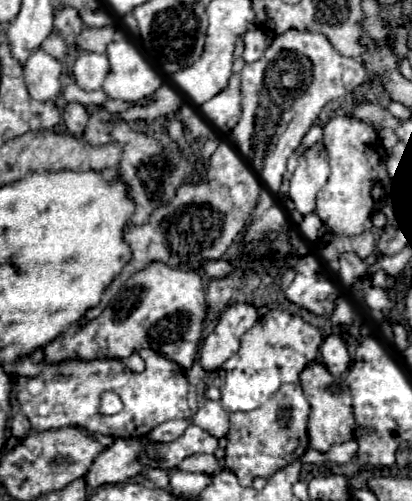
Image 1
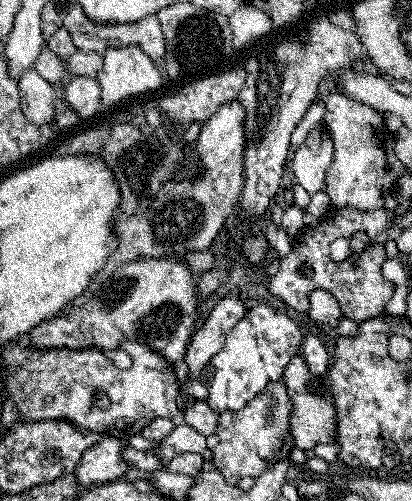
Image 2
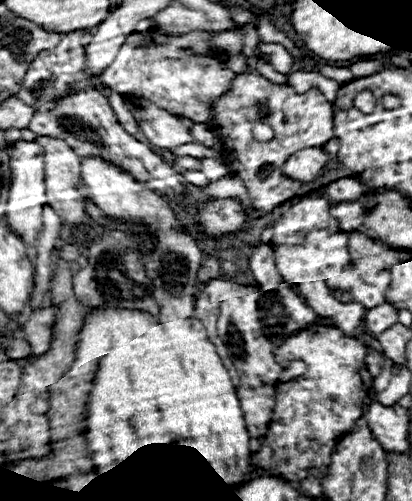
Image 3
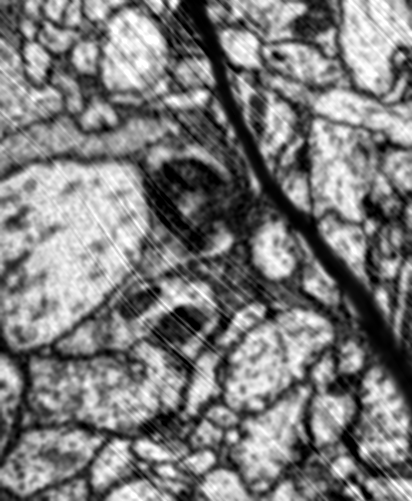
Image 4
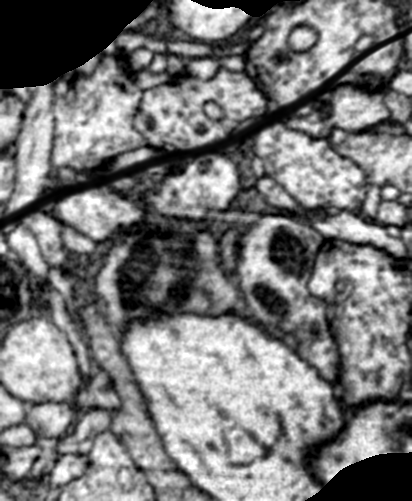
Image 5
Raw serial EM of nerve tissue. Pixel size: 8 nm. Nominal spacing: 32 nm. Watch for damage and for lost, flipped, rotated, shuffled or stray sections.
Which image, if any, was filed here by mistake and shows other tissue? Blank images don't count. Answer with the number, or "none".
none

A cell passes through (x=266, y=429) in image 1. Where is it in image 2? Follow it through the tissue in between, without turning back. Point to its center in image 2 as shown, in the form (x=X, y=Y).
(x=249, y=442)

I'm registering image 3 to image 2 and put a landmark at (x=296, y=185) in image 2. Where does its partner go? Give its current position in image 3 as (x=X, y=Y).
(x=177, y=149)

